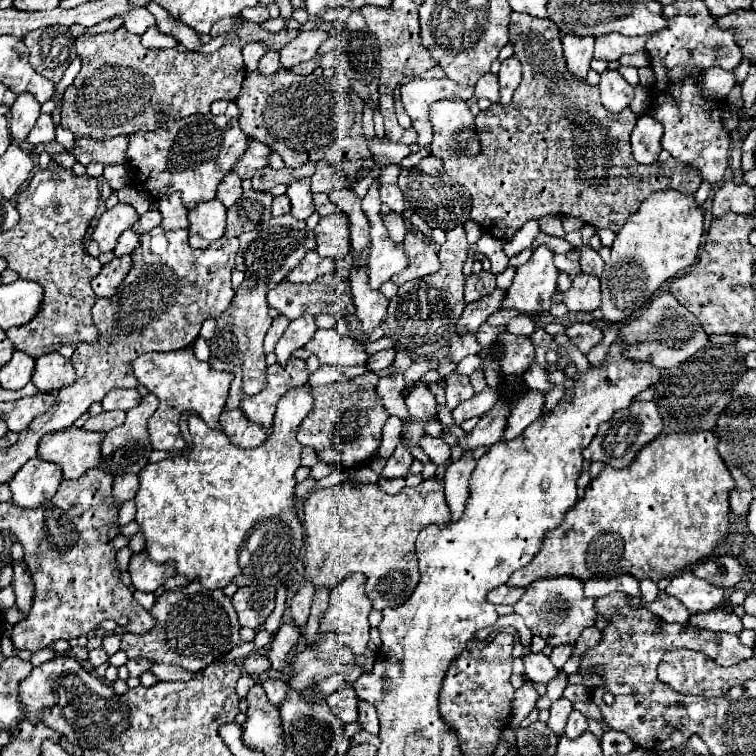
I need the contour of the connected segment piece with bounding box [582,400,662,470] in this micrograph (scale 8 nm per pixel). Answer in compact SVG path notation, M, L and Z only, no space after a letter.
M632 402L626 410L616 412L608 422L604 422L598 428L598 434L594 436L594 440L590 442L588 448L584 448L584 460L588 462L604 462L610 464L616 470L622 470L626 466L630 466L636 458L636 454L640 452L642 446L646 446L648 442L652 442L658 434L662 432L662 418L660 412L656 408L654 402Z

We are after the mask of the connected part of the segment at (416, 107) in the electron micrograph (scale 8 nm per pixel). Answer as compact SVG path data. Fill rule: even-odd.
M414 78L414 80L410 80L402 86L402 104L404 104L404 108L406 108L406 112L412 120L430 122L428 120L430 106L436 100L454 98L454 96L460 96L460 98L468 100L468 98L474 96L474 90L458 86L450 78L442 78L442 80Z

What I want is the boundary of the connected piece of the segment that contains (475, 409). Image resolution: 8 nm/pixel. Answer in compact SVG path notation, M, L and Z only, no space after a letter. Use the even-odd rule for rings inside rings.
M484 388L480 394L474 394L470 400L458 404L458 408L452 412L452 416L458 424L472 416L484 416L498 400L500 400L500 396L498 396L496 388Z

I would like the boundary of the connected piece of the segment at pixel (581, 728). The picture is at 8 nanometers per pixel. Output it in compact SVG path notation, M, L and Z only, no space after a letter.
M574 710L570 716L568 716L568 724L566 724L566 730L564 730L564 734L568 736L568 738L578 738L582 732L586 732L588 730L588 720L578 712L578 710Z

